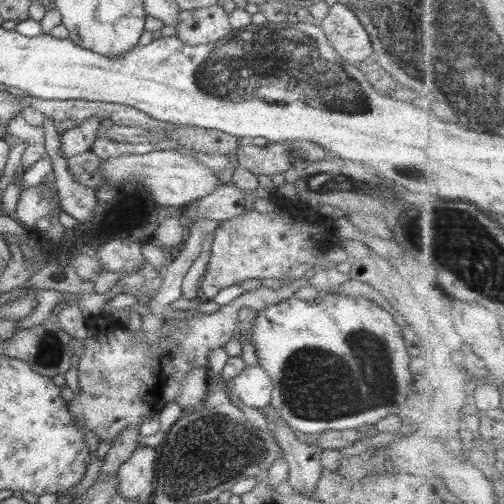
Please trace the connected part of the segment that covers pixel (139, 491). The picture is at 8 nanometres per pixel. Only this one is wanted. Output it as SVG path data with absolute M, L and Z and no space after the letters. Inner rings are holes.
M137 446L116 470L118 496L149 503L158 449Z

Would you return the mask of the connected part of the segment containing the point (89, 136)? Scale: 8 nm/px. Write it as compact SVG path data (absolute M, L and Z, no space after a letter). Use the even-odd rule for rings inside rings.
M85 118L85 120L78 122L76 127L65 129L59 138L61 141L59 147L61 147L61 155L64 160L90 150L100 121L99 118Z

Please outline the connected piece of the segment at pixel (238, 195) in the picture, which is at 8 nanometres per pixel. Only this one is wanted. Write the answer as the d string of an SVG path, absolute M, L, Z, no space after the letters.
M232 183L218 185L211 194L196 201L195 214L191 220L197 221L205 218L205 220L219 222L239 216L246 210L243 198L243 192L235 188Z

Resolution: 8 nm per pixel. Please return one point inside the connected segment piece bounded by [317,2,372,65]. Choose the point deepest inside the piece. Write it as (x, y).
(345, 34)

